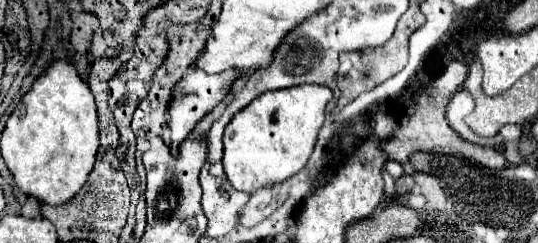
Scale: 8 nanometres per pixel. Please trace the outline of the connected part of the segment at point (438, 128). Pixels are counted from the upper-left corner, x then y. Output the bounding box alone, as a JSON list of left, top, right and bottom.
[382,60,506,168]

